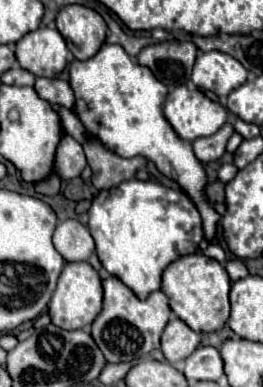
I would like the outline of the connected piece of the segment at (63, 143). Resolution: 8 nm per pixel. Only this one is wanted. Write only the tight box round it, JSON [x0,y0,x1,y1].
[54,135,86,179]

